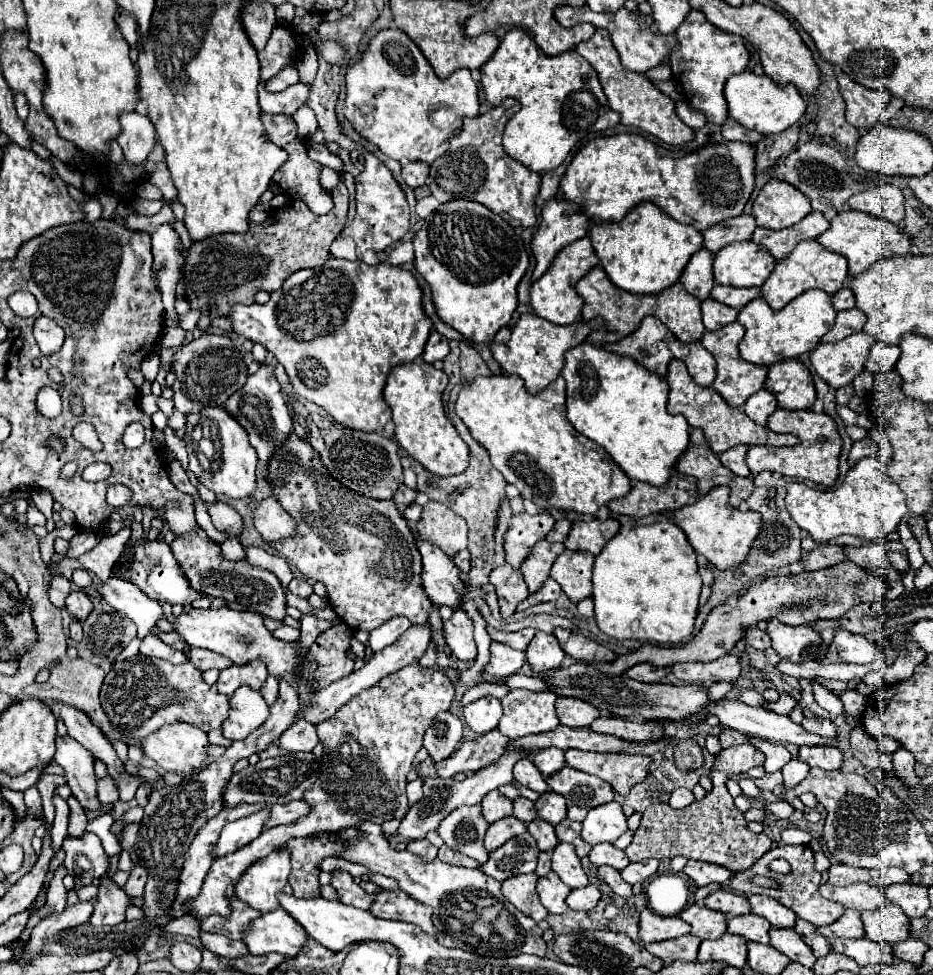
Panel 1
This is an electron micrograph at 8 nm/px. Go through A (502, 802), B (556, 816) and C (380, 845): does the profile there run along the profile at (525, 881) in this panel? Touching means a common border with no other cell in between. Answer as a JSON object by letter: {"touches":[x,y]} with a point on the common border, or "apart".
{"A":"apart","B":"apart","C":{"touches":[514,905]}}

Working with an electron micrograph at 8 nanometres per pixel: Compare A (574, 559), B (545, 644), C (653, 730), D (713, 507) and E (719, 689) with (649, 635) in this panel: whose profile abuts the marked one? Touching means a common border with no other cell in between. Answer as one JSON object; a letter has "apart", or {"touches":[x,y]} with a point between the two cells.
{"A":{"touches":[591,577]},"B":"apart","C":"apart","D":{"touches":[684,534]},"E":"apart"}

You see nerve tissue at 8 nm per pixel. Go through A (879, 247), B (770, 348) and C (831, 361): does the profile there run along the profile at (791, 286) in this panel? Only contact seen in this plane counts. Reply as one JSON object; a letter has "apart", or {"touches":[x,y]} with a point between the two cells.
{"A":{"touches":[835,252]},"B":{"touches":[794,298]},"C":"apart"}

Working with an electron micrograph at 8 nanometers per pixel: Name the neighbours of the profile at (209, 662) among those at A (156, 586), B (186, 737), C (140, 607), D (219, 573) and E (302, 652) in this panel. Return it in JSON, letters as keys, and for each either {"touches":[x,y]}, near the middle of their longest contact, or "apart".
{"A":"apart","B":"apart","C":"apart","D":"apart","E":{"touches":[214,652]}}

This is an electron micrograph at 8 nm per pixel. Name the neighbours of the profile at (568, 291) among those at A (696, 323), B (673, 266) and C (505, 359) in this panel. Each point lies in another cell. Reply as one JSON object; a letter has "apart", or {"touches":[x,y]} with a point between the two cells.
{"A":{"touches":[580,294]},"B":{"touches":[594,249]},"C":{"touches":[554,322]}}

